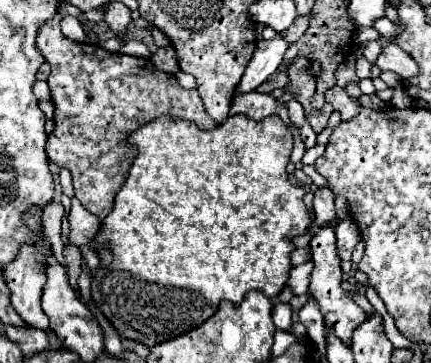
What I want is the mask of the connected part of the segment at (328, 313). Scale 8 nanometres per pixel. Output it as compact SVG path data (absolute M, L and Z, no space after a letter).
M323 225L317 229L315 237L311 239L311 257L313 257L313 273L311 273L311 283L309 283L309 295L313 295L321 307L321 313L325 317L325 327L333 327L335 335L345 343L351 345L351 335L357 325L365 321L365 311L355 305L355 301L349 297L347 291L341 289L341 259L337 257L337 241L333 233L335 225Z

